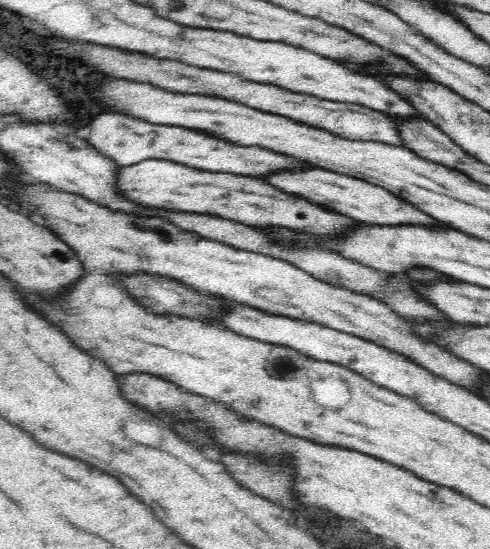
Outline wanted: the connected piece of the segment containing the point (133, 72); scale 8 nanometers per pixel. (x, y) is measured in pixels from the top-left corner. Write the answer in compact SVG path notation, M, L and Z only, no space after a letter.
M53 42L49 45L55 48L54 54L64 54L69 58L85 60L87 64L97 66L99 70L107 72L115 78L125 78L141 84L153 84L155 88L165 88L169 92L181 92L181 94L197 94L197 96L221 96L223 100L237 100L237 104L245 104L249 108L257 108L259 112L269 112L275 116L285 116L297 124L309 124L309 128L321 128L329 130L335 136L347 138L347 140L373 140L381 144L393 144L397 148L403 148L403 140L399 136L399 130L395 126L393 118L387 118L385 113L369 110L357 104L329 102L329 100L317 100L313 96L293 94L275 86L263 86L253 84L247 80L241 80L239 76L225 74L225 72L211 72L203 68L191 68L173 60L155 60L145 56L129 56L121 54L119 50L101 48L95 44L69 44L69 42Z

